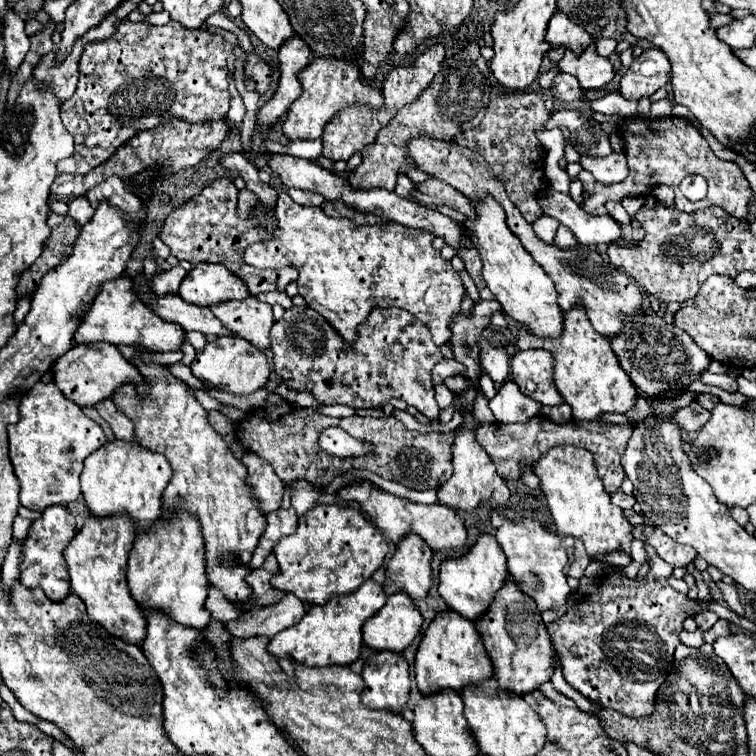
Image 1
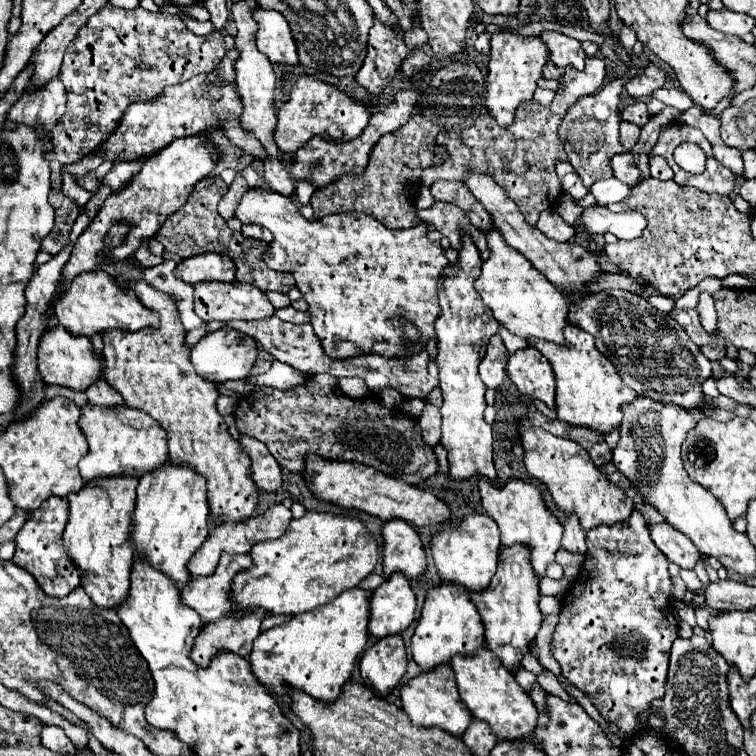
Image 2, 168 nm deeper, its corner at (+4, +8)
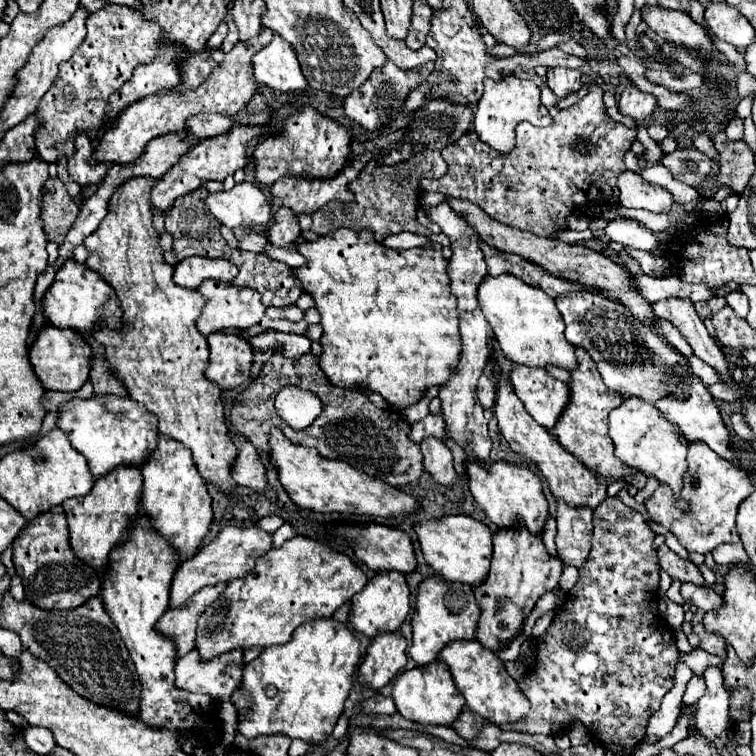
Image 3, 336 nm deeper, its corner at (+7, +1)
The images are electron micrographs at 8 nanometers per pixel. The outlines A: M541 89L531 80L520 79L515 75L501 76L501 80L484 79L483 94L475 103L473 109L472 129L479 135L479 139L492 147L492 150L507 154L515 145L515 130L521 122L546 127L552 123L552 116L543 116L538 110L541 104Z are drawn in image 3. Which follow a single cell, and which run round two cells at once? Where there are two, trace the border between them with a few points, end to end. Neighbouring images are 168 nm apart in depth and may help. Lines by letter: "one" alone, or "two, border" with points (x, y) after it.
A: one

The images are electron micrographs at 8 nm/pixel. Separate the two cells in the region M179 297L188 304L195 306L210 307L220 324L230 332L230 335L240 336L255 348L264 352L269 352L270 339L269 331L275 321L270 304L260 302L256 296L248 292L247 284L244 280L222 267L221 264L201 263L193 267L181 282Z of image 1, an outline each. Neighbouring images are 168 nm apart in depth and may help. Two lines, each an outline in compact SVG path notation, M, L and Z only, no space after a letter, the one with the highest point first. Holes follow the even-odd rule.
M201 263L185 276L178 295L188 304L211 307L228 300L244 300L250 294L244 280L228 268Z
M249 295L244 300L228 300L210 307L230 335L240 336L255 348L269 352L269 331L275 321L270 304Z

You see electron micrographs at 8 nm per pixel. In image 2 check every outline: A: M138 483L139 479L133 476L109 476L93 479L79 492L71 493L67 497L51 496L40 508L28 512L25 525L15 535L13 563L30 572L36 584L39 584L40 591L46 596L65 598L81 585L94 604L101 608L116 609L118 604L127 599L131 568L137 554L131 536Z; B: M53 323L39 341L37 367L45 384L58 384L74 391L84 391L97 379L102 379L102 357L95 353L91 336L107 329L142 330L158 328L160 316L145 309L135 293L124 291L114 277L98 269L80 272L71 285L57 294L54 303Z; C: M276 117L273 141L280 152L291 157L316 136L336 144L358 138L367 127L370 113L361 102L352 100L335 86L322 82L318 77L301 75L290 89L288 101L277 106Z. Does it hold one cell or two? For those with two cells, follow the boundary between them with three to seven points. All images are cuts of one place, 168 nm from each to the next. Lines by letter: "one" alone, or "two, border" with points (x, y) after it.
A: two, border (66, 497), (68, 518), (64, 525), (61, 541), (64, 550), (81, 573), (81, 584)
B: two, border (55, 323), (61, 323), (75, 335), (86, 335), (89, 337)
C: one

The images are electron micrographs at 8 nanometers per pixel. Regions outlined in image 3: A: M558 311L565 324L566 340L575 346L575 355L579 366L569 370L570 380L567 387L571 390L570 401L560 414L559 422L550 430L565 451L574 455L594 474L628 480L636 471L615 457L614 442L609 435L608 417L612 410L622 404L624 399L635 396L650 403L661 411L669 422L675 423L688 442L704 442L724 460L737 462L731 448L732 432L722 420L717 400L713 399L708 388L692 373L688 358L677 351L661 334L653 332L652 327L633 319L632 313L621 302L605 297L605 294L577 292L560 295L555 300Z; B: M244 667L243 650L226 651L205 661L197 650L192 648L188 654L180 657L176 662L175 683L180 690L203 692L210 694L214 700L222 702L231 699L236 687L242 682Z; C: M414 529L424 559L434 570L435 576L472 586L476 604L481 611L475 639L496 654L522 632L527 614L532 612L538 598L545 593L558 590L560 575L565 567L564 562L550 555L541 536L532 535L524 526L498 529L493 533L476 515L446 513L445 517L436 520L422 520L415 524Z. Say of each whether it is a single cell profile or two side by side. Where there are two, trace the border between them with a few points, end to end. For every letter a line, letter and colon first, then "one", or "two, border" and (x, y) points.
A: two, border (575, 347), (580, 346), (589, 355), (602, 381), (612, 391), (617, 392), (624, 398)
B: one
C: two, border (494, 533), (492, 535), (492, 555), (487, 575), (482, 582), (472, 587)

